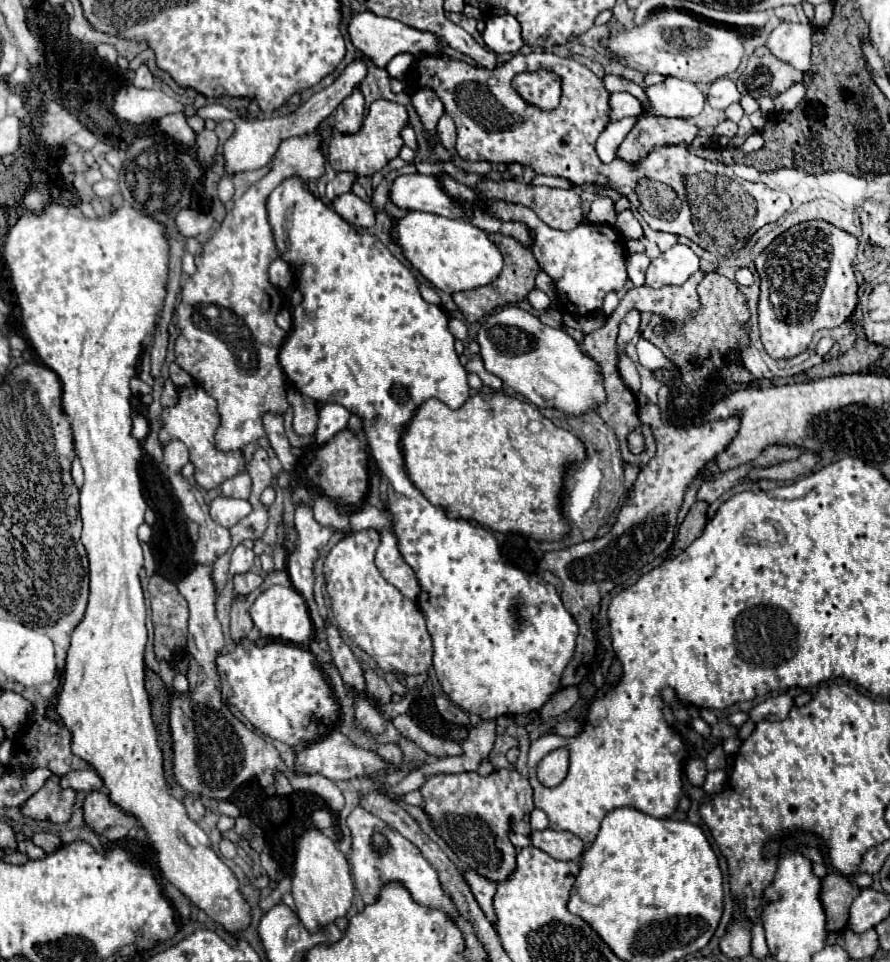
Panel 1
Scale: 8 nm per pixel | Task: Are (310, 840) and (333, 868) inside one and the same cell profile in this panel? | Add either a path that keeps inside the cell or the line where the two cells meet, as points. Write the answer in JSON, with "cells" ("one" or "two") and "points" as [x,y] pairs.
{"cells":"one","points":[[323,854]]}

